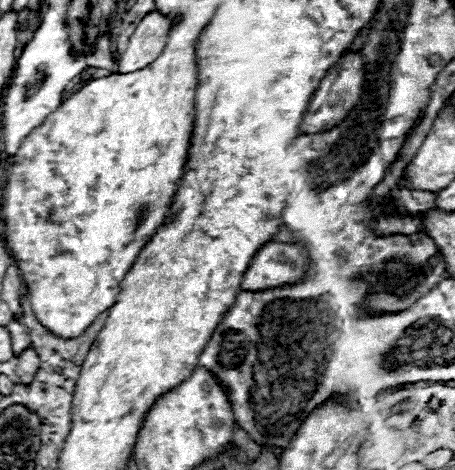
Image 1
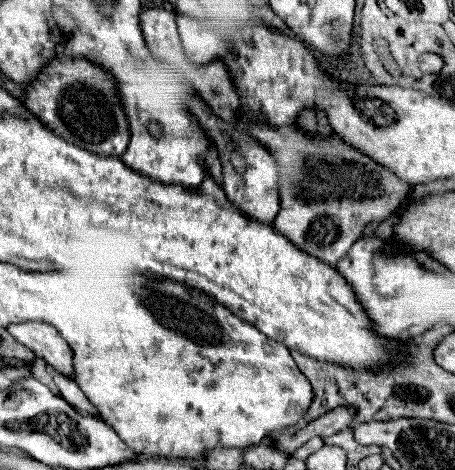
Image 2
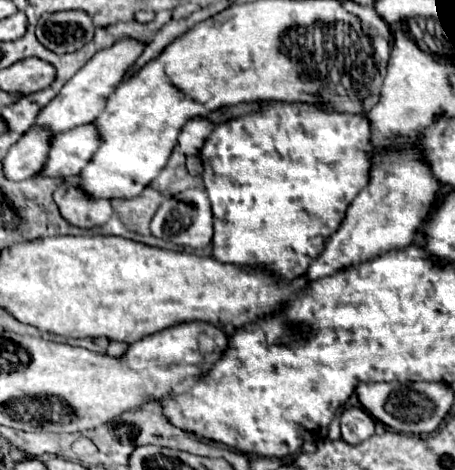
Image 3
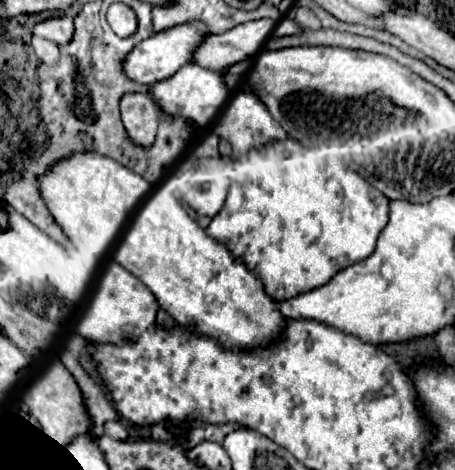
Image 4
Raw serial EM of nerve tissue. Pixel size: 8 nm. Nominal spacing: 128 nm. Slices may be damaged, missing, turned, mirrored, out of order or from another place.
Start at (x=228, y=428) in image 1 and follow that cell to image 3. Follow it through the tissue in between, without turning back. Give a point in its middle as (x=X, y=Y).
(x=322, y=50)

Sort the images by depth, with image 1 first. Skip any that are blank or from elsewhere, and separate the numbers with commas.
1, 2, 3, 4

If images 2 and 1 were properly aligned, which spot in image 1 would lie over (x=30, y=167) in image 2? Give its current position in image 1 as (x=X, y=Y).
(x=300, y=33)

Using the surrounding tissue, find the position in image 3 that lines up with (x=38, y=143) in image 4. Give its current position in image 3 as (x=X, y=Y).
(x=9, y=271)

